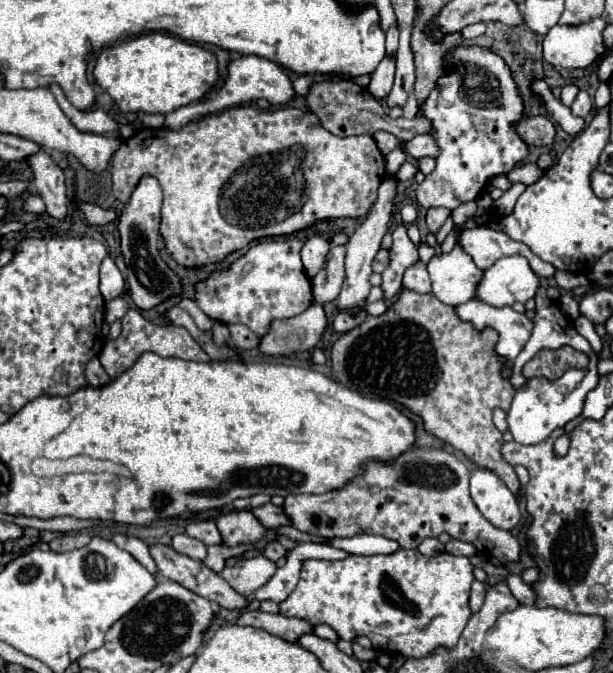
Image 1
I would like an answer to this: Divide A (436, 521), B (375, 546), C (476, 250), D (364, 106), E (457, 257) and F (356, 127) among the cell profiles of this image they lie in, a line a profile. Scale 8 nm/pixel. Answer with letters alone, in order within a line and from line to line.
A
B
C
D F
E

